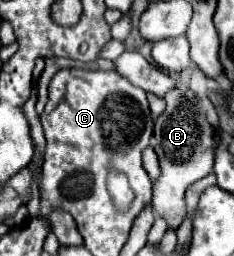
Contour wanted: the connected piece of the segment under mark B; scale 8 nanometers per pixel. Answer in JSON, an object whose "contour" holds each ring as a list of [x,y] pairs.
{"contour":[[[175,88],[167,92],[165,102],[167,108],[155,122],[153,150],[159,156],[161,176],[153,180],[153,212],[167,222],[169,230],[177,230],[187,216],[185,190],[193,182],[211,174],[215,138],[213,138],[213,128],[205,118],[205,110],[193,92]]]}

